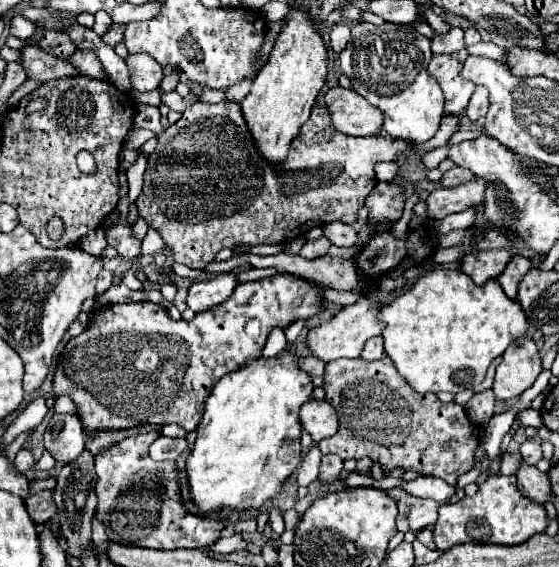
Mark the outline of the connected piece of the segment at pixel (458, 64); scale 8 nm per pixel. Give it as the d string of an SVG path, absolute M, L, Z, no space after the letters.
M462 48L454 54L436 54L428 64L428 72L436 78L436 82L440 84L444 92L444 98L446 98L444 114L446 116L452 116L464 110L476 88L472 82L466 82L460 78L462 66L468 56L470 56L468 50Z

